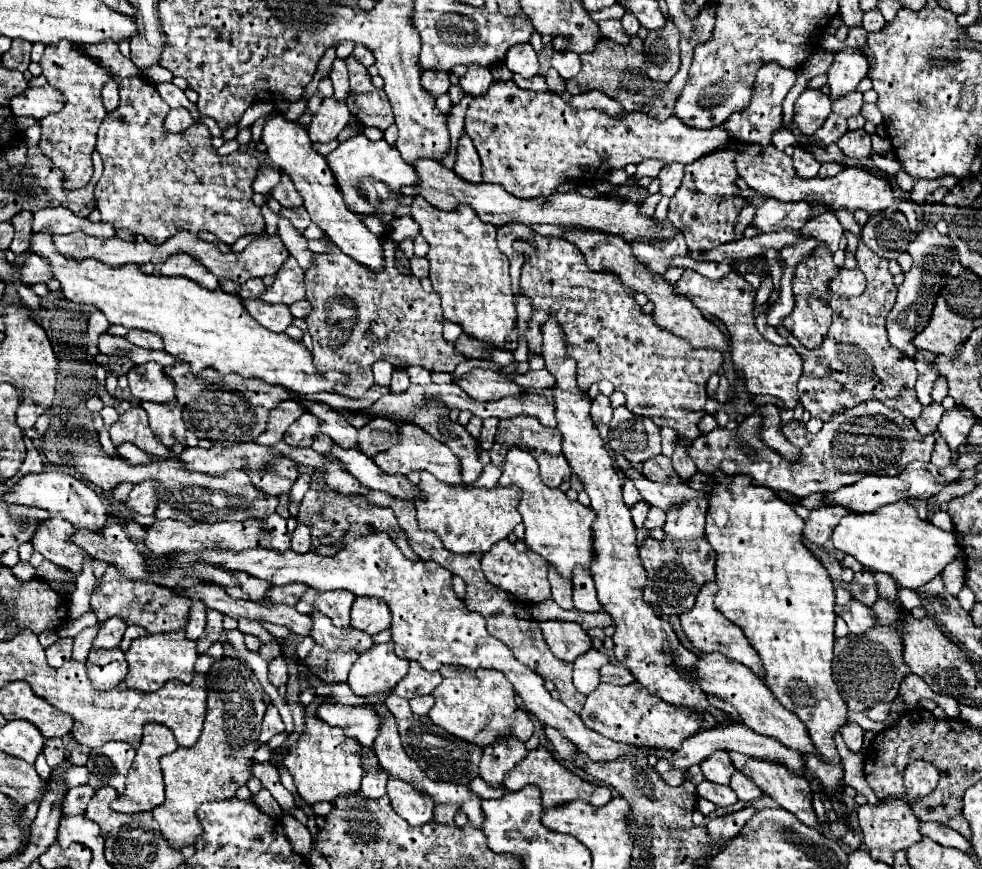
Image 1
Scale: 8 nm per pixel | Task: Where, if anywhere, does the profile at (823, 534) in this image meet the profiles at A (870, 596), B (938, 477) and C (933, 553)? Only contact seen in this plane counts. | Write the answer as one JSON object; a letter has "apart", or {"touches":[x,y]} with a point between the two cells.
{"A":"apart","B":{"touches":[839,505]},"C":{"touches":[836,525]}}

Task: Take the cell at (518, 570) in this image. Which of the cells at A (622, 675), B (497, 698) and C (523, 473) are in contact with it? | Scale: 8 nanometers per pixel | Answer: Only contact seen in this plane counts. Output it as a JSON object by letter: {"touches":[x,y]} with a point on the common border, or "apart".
{"A":"apart","B":"apart","C":{"touches":[540,555]}}

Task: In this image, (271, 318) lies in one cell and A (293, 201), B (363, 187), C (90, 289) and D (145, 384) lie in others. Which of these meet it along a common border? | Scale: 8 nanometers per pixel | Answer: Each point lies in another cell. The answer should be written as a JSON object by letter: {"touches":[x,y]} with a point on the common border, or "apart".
{"A":"apart","B":"apart","C":{"touches":[256,319]},"D":"apart"}

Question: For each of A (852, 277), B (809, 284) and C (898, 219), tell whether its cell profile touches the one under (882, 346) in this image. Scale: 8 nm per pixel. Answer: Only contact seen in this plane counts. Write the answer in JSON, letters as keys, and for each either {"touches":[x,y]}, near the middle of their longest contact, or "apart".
{"A":{"touches":[857,295]},"B":{"touches":[824,336]},"C":{"touches":[874,251]}}

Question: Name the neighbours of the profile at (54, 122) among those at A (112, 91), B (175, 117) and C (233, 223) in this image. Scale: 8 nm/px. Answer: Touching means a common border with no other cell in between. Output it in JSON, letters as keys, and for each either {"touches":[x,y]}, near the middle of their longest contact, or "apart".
{"A":{"touches":[102,96]},"B":"apart","C":{"touches":[99,62]}}

